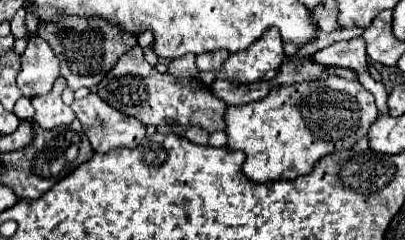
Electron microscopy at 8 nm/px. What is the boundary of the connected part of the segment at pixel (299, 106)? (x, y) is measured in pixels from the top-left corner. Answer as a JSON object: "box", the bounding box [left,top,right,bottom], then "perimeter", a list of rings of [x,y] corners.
{"box":[227,77,377,183],"perimeter":[[[329,77],[327,81],[305,81],[299,85],[277,85],[271,89],[271,93],[257,101],[247,103],[241,107],[229,107],[227,109],[227,137],[231,149],[241,149],[247,153],[247,163],[243,163],[243,173],[253,183],[269,183],[279,179],[297,179],[313,169],[313,165],[335,151],[351,149],[361,137],[367,135],[369,127],[377,119],[377,107],[373,95],[359,83],[359,81],[347,81],[341,77]]]}

